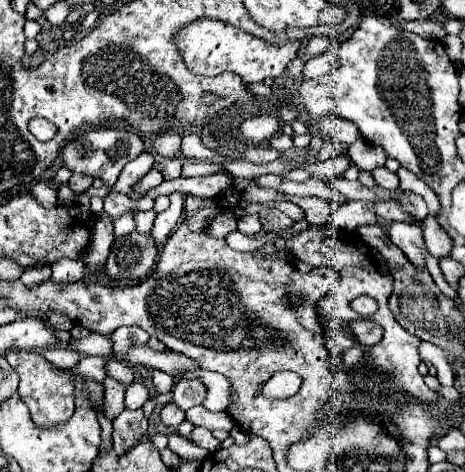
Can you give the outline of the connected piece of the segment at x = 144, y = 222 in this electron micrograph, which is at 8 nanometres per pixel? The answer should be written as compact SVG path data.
M137 211L135 213L135 225L139 233L149 233L155 221L155 213L153 211Z

